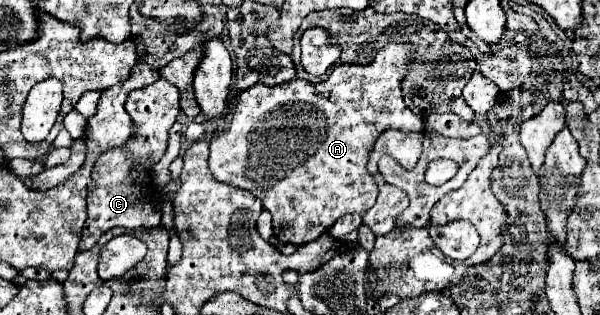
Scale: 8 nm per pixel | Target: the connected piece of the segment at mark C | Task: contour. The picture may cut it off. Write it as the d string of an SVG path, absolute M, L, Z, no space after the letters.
M160 79L148 87L132 91L126 99L126 111L134 121L136 133L128 139L126 145L122 145L120 149L108 149L98 157L98 163L94 163L92 181L88 185L88 219L82 229L78 247L80 251L92 249L98 239L114 227L140 229L160 225L160 195L150 181L146 181L146 187L136 187L132 165L142 165L150 171L150 167L162 159L168 147L168 131L180 113L180 95L172 83Z

